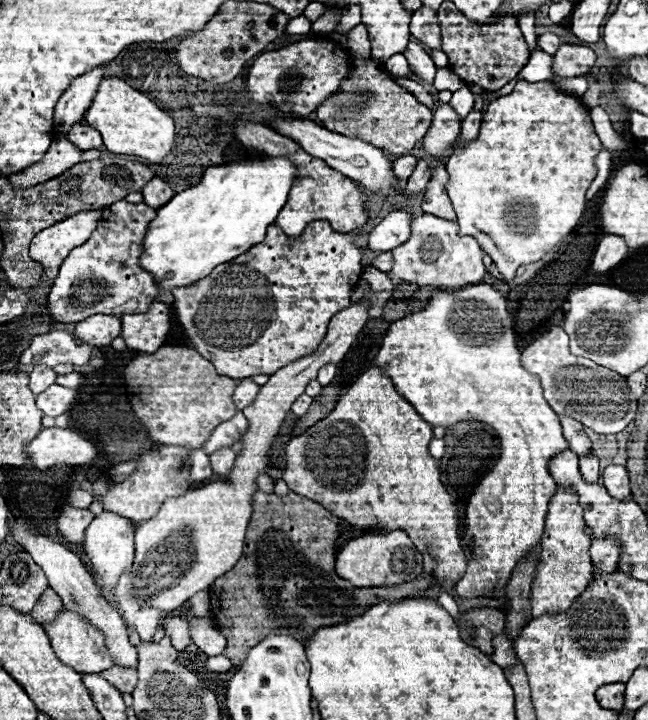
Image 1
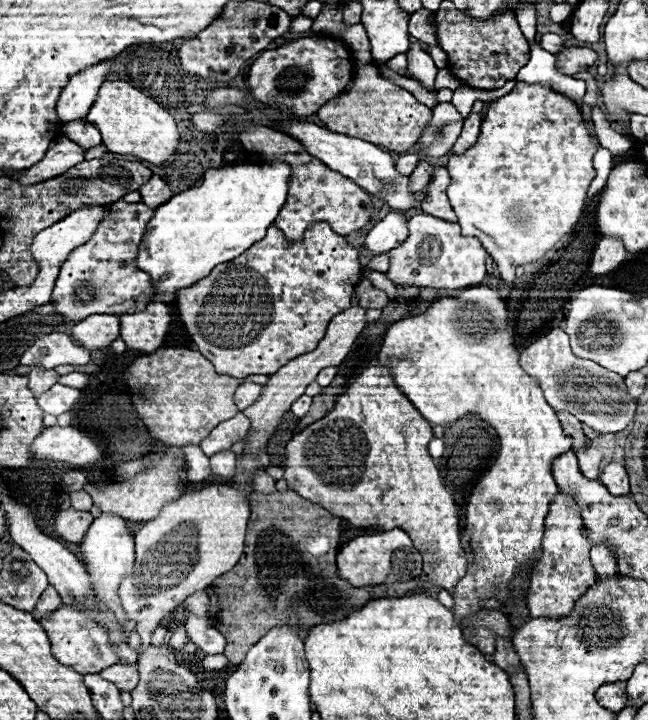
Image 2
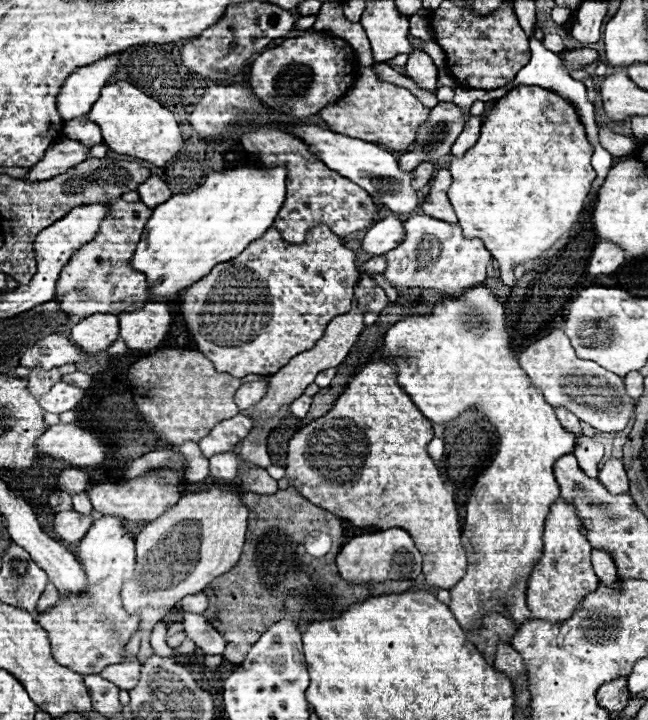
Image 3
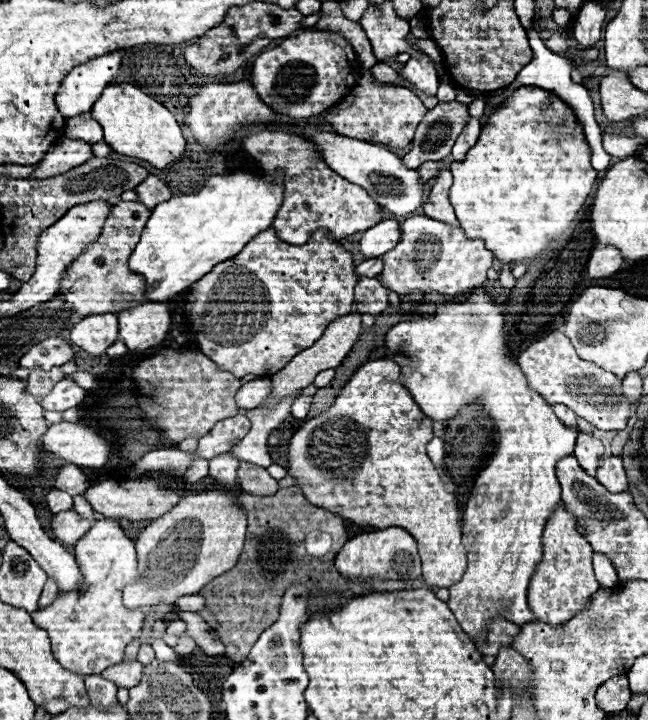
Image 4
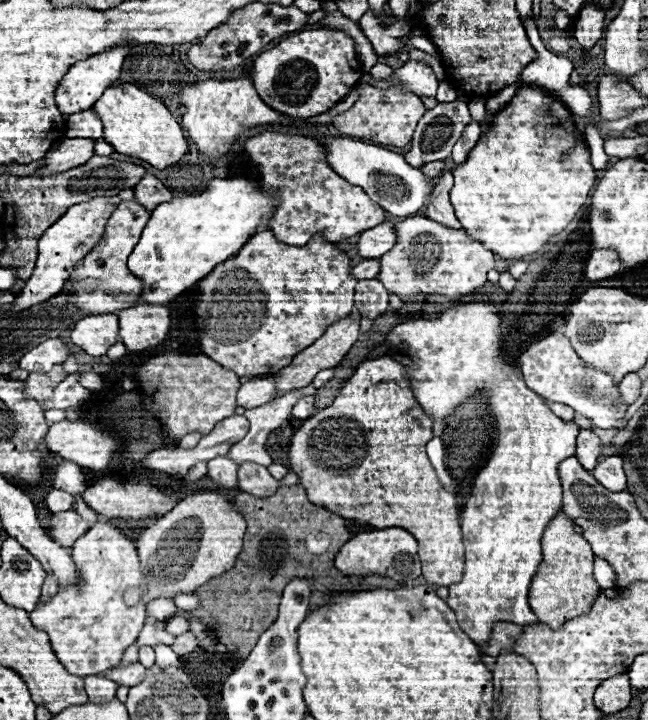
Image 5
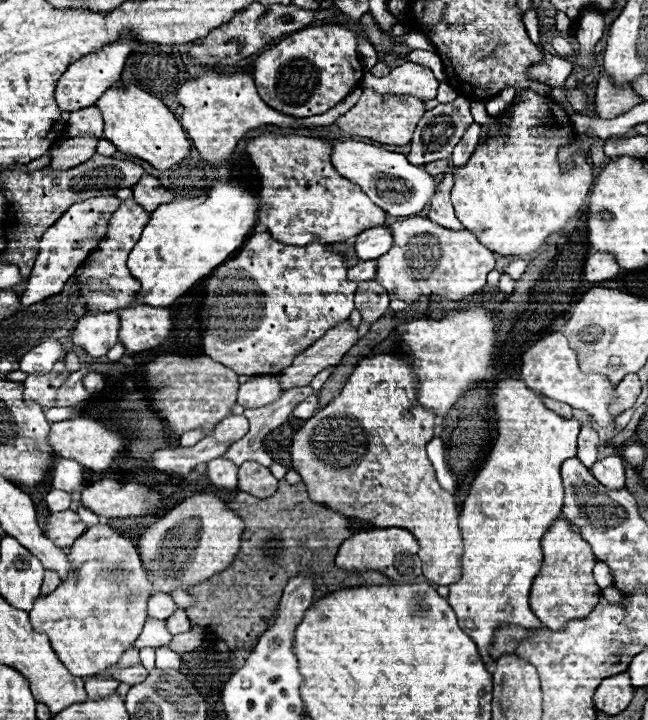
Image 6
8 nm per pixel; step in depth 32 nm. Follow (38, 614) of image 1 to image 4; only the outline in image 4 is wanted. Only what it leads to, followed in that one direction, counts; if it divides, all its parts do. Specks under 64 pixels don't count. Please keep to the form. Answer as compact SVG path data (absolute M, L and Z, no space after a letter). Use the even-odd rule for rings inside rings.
M48 578L48 582L44 584L44 590L42 590L42 596L40 596L40 600L38 600L38 606L40 606L40 608L50 606L50 604L56 600L56 596L58 596L58 588L56 588L56 584Z

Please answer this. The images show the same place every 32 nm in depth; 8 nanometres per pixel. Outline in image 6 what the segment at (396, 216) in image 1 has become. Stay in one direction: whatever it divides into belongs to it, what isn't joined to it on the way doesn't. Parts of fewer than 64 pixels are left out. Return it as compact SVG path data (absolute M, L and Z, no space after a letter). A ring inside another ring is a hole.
M384 224L378 228L370 228L356 238L356 254L360 260L376 260L392 248L392 242L394 238L390 234L390 226Z

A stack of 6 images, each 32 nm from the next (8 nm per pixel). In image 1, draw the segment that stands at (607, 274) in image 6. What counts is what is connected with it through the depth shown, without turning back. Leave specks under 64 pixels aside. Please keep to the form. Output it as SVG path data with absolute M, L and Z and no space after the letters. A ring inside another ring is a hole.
M606 234L592 258L592 270L594 272L606 272L614 266L618 266L628 254L628 246L624 242L624 238L620 238L618 234Z

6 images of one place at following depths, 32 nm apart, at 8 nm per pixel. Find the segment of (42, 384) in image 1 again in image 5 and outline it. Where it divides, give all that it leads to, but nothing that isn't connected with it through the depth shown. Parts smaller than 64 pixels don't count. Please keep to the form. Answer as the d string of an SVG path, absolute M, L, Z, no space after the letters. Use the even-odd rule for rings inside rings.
M56 364L50 372L32 372L26 380L26 392L34 396L34 400L44 402L56 388L58 382L62 382L68 374L62 370L60 364Z

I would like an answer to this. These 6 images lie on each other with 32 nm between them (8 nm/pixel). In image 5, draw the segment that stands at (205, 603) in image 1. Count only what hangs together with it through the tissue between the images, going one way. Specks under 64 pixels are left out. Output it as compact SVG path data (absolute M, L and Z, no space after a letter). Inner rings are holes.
M178 594L174 597L176 606L184 611L191 611L200 606L200 600L193 594Z

